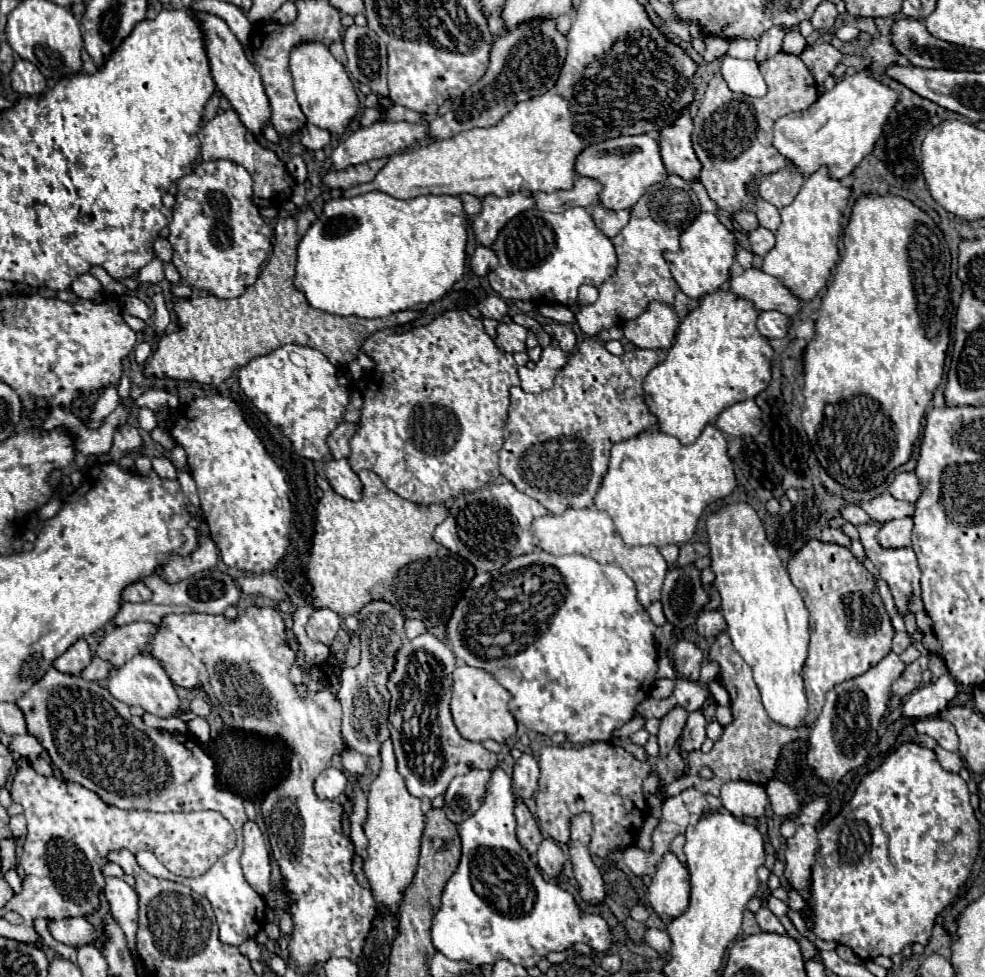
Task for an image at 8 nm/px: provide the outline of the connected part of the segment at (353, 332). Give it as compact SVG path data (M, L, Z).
M310 208L296 217L280 217L274 229L272 255L260 273L258 281L236 299L216 299L212 295L194 295L180 299L174 305L178 317L178 329L164 335L148 361L146 377L168 377L176 381L198 381L208 385L220 385L252 357L260 357L278 349L280 345L294 343L312 347L328 357L336 367L354 361L360 353L362 341L374 331L404 325L418 317L418 311L400 311L384 319L360 319L360 317L332 317L312 309L300 291L294 289L292 277L296 267L296 245L304 237L310 222L317 219Z

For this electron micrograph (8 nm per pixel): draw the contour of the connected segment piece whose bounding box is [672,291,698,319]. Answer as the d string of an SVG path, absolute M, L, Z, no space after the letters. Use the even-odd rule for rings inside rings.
M678 291L676 297L674 297L672 309L674 309L674 313L676 313L680 319L684 319L692 309L696 309L696 305L698 305L696 299L690 299L688 295L684 295L682 291Z

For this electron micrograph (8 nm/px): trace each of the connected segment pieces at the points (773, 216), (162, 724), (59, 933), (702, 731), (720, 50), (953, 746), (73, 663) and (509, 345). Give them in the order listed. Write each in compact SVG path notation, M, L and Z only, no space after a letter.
M762 199L756 203L756 217L758 217L760 227L766 227L770 231L776 231L778 225L780 225L780 213L778 213L778 209L774 205L762 201Z
M144 713L142 719L148 727L154 727L154 729L164 729L164 731L170 731L170 733L186 733L188 731L188 725L178 715L156 717L152 713Z
M70 917L70 919L50 919L48 921L50 935L64 943L64 945L84 945L84 941L94 941L94 927L84 917Z
M694 711L688 715L688 721L686 721L686 727L680 735L680 749L682 751L696 751L700 749L700 745L704 743L706 739L706 721L704 721L704 715L700 711Z
M708 37L706 39L706 53L702 55L704 63L712 63L714 59L726 55L726 51L728 51L728 41L724 41L722 37Z
M926 717L926 719L916 721L914 727L920 735L928 735L928 737L936 739L940 747L944 747L948 751L958 751L958 735L956 735L956 729L952 723L938 719L938 717Z
M78 639L74 645L70 645L56 661L54 667L62 673L70 673L70 675L78 675L92 659L92 651L86 643L86 639Z
M500 323L496 329L496 347L506 351L506 353L516 353L516 351L526 351L526 327L516 325L516 323Z

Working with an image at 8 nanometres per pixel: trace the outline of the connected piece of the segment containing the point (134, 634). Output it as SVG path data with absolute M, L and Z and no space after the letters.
M130 623L112 629L104 635L96 649L96 657L112 663L114 669L122 667L136 653L142 653L146 643L150 641L156 625L152 623Z

